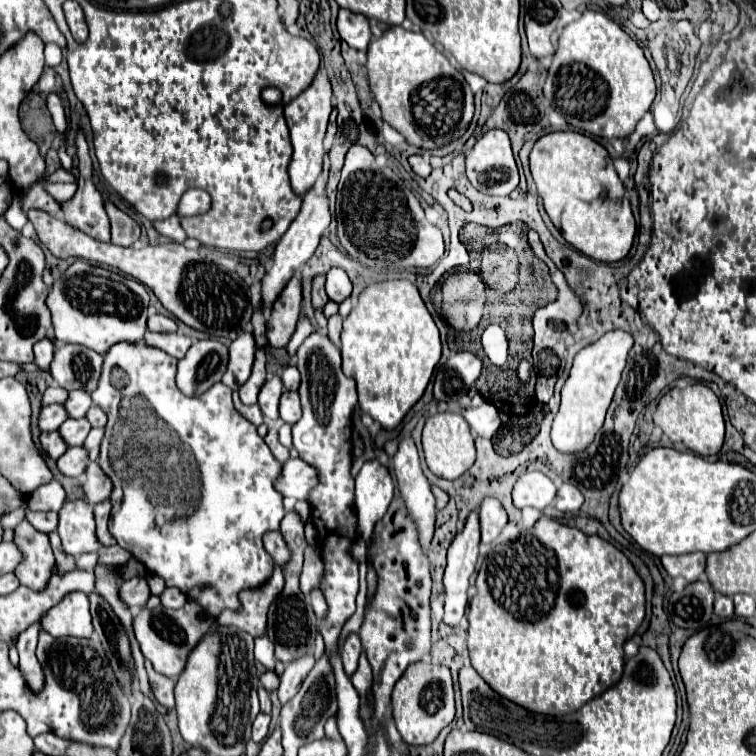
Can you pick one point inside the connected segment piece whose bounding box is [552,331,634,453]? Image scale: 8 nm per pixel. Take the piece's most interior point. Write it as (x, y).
(588, 390)

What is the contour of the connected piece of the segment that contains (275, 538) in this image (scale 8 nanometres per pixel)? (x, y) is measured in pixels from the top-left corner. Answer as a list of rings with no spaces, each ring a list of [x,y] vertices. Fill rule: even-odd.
[[[268,531],[262,541],[264,541],[266,551],[268,551],[270,557],[274,559],[274,563],[284,565],[284,563],[290,559],[290,551],[288,551],[288,547],[286,547],[280,531]]]

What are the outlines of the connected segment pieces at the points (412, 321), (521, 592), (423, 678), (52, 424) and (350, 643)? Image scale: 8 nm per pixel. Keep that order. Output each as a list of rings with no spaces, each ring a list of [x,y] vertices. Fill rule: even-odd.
[[[382,281],[366,287],[342,329],[342,371],[354,377],[362,413],[392,431],[422,397],[440,361],[438,327],[410,281]]]
[[[542,517],[532,529],[526,529],[520,533],[516,541],[502,543],[492,547],[488,557],[484,559],[480,573],[476,577],[476,595],[472,597],[472,603],[468,607],[468,651],[472,667],[480,673],[480,677],[502,697],[514,701],[516,705],[544,715],[564,715],[570,711],[578,711],[584,703],[588,703],[592,697],[606,691],[610,685],[614,685],[622,675],[624,665],[624,641],[632,637],[638,629],[638,625],[644,619],[644,583],[636,575],[634,567],[626,559],[622,551],[612,547],[610,543],[602,541],[600,537],[588,537],[582,531],[562,525],[550,517]]]
[[[424,661],[410,665],[404,671],[402,679],[398,679],[398,683],[394,685],[392,711],[396,729],[406,743],[410,745],[432,743],[438,737],[438,733],[454,719],[454,683],[450,669],[444,665],[434,667],[432,663]]]
[[[50,405],[50,407],[42,407],[40,411],[40,429],[42,431],[56,431],[64,421],[66,421],[66,409],[64,405]]]
[[[350,633],[350,635],[344,639],[344,643],[342,643],[342,651],[340,651],[344,669],[346,669],[348,675],[352,675],[352,673],[356,671],[360,653],[362,653],[362,645],[360,645],[360,637],[358,637],[358,633]]]

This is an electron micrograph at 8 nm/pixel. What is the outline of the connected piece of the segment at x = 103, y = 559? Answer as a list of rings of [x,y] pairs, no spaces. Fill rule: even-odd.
[[[118,545],[114,547],[104,547],[100,551],[100,561],[98,563],[106,563],[106,565],[120,565],[120,563],[128,563],[130,561],[130,553]]]

